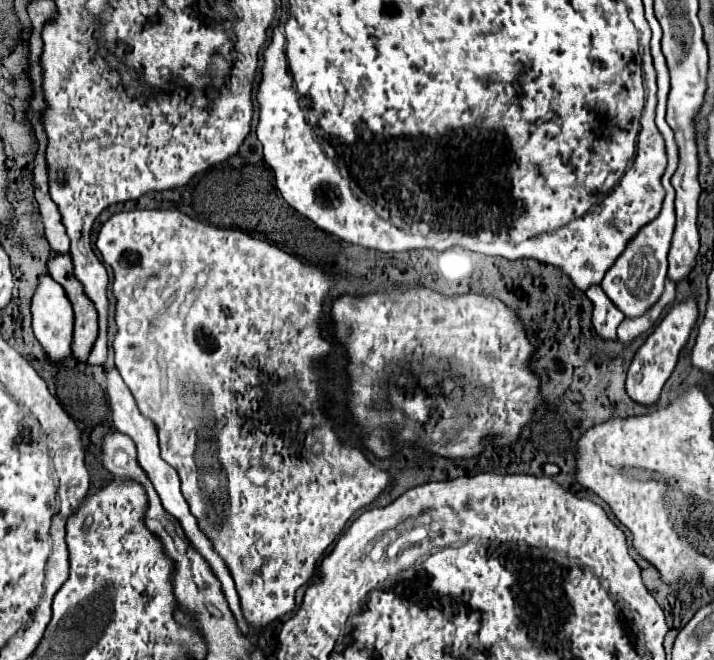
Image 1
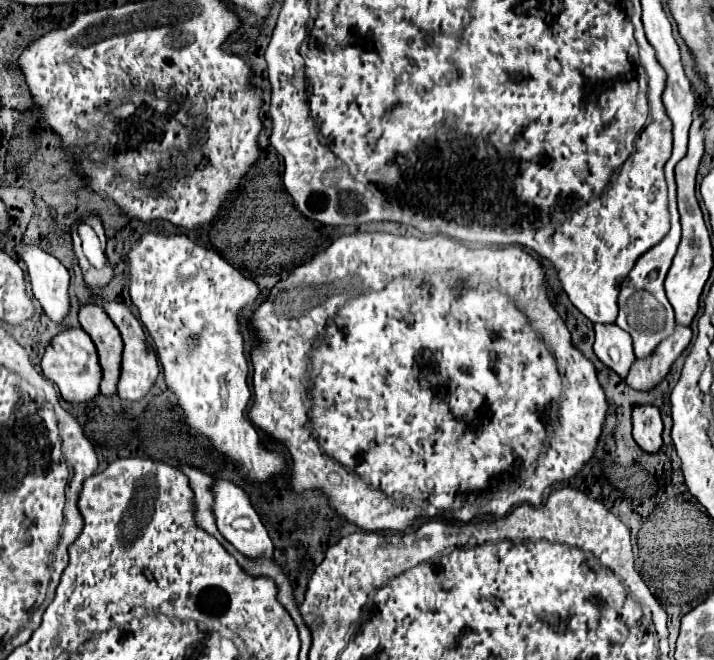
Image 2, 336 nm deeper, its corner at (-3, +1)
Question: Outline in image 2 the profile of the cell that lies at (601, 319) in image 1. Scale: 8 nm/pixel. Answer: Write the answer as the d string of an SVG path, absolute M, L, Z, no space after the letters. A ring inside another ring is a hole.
M594 325L594 331L594 353L606 367L626 379L632 363L636 361L632 351L632 339L618 325Z

